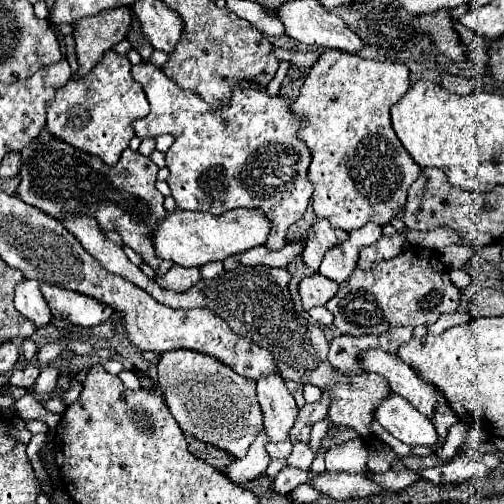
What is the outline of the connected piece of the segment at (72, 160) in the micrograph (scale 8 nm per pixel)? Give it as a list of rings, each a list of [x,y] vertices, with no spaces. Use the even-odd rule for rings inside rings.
[[[43,127],[39,137],[21,151],[21,183],[17,187],[17,197],[55,219],[71,215],[93,217],[103,233],[117,231],[125,245],[139,253],[157,275],[163,275],[169,267],[173,267],[173,263],[159,259],[153,247],[153,233],[167,217],[163,207],[165,197],[155,187],[157,171],[159,167],[149,157],[131,149],[125,149],[119,163],[109,167],[99,157],[75,149]]]

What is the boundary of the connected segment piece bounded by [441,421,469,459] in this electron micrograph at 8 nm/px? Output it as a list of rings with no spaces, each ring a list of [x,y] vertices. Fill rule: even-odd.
[[[457,421],[455,425],[451,425],[445,437],[445,451],[441,451],[441,457],[451,459],[457,453],[457,449],[461,449],[461,445],[467,441],[467,437],[469,437],[469,427],[465,423]]]

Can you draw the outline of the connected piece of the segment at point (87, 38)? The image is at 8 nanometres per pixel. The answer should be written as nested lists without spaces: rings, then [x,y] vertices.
[[[129,5],[105,9],[101,15],[83,17],[77,21],[75,27],[75,43],[77,43],[77,57],[81,63],[81,69],[77,71],[77,77],[85,75],[97,61],[103,57],[107,49],[123,41],[129,33],[133,9]]]

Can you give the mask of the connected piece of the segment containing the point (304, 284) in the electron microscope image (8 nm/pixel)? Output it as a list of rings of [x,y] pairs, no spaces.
[[[311,273],[303,277],[303,281],[299,283],[299,295],[305,311],[317,305],[325,305],[337,291],[339,291],[339,285],[331,279],[325,279],[325,275],[321,273]]]

